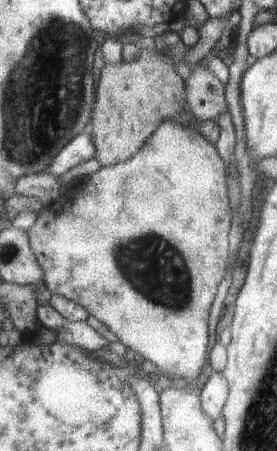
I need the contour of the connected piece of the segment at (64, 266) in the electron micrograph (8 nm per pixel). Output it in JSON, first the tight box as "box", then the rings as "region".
{"box":[27,64,232,381],"region":[[[198,64],[197,67],[185,69],[187,81],[187,102],[195,117],[192,126],[182,126],[180,122],[163,124],[151,139],[143,146],[143,150],[134,158],[112,166],[102,168],[90,176],[89,183],[84,183],[80,192],[68,190],[66,196],[59,196],[54,205],[43,208],[41,215],[31,228],[27,230],[31,237],[32,248],[39,256],[43,265],[45,284],[54,295],[62,295],[85,306],[89,314],[95,316],[108,326],[125,345],[142,354],[147,360],[159,367],[163,375],[172,378],[184,378],[195,381],[204,374],[210,362],[210,314],[216,302],[218,288],[226,278],[228,260],[230,260],[230,232],[232,232],[232,213],[230,200],[230,186],[228,186],[228,164],[220,154],[217,144],[210,142],[207,136],[200,134],[196,125],[198,121],[208,121],[210,117],[219,117],[229,111],[227,86],[222,77],[216,76],[207,64]]]}

